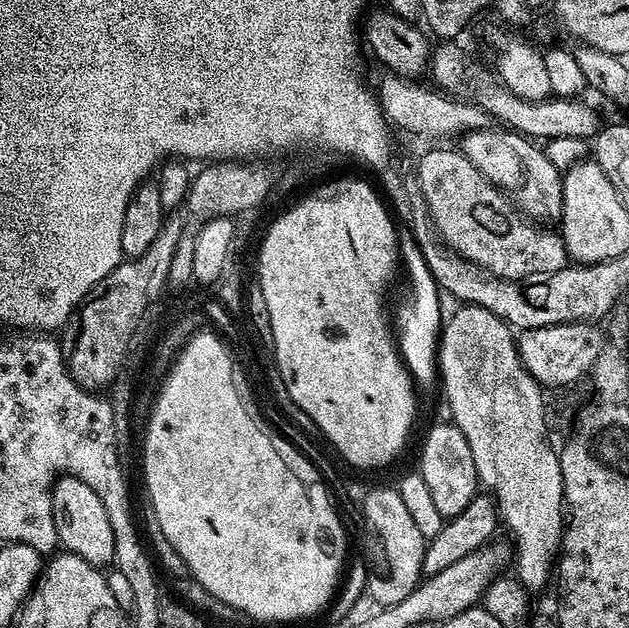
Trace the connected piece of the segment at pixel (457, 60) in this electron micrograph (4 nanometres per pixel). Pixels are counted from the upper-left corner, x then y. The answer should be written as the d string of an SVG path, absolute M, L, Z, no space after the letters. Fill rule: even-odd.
M443 40L434 47L429 67L430 77L435 77L434 85L443 92L459 92L455 90L475 90L473 101L489 112L492 119L501 121L510 129L532 139L548 140L557 137L577 137L590 140L599 133L601 121L599 114L584 100L576 100L563 97L549 97L544 102L530 102L521 96L517 96L499 81L498 77L487 77L479 70L475 71L473 63L467 59L465 51L459 47L460 43L455 40Z

